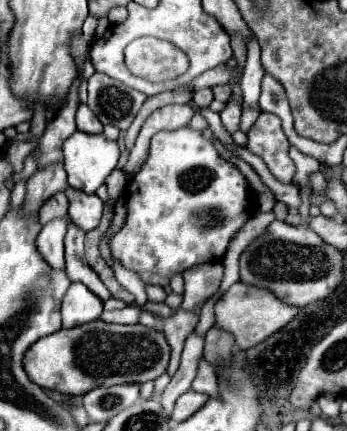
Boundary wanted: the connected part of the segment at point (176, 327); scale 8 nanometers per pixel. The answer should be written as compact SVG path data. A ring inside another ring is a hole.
M178 308L178 312L170 318L166 318L166 326L164 326L164 336L172 348L172 356L170 356L170 364L168 364L168 376L172 378L178 370L178 364L180 364L180 354L182 354L182 346L184 346L184 340L186 336L194 330L194 326L198 324L198 316L200 316L200 310L196 312L184 312Z

